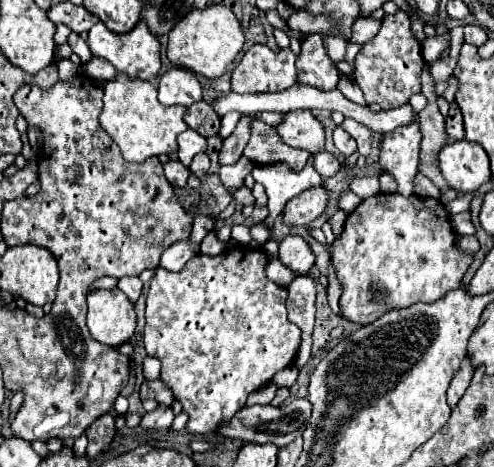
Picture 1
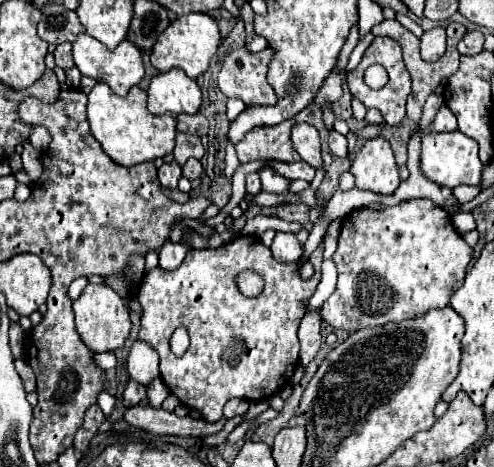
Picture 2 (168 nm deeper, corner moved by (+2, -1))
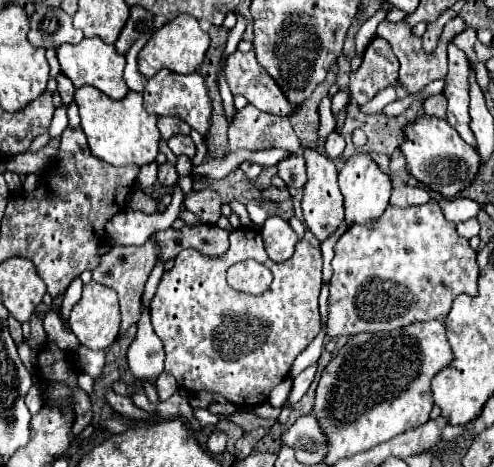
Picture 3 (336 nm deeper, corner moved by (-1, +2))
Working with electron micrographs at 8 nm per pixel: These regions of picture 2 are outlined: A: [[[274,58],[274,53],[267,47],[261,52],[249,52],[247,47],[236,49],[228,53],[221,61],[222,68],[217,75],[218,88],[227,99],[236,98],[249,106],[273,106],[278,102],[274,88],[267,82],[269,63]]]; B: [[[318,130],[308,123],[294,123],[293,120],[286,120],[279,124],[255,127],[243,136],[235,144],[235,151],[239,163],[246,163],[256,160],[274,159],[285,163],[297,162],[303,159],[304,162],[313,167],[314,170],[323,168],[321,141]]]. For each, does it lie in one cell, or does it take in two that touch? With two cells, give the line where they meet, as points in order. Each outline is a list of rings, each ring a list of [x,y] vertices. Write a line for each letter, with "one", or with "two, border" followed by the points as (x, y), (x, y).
A: one
B: two, border (294, 123), (289, 133), (289, 139), (300, 158)

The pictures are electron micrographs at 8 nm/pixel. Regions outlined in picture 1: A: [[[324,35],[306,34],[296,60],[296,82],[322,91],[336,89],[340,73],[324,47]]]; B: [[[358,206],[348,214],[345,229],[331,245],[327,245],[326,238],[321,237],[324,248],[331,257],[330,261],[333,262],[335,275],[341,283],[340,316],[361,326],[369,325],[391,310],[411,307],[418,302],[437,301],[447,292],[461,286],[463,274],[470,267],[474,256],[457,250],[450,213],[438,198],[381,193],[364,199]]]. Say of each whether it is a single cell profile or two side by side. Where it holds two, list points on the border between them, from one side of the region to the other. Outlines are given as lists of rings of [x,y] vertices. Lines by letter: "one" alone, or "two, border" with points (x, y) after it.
A: one
B: one

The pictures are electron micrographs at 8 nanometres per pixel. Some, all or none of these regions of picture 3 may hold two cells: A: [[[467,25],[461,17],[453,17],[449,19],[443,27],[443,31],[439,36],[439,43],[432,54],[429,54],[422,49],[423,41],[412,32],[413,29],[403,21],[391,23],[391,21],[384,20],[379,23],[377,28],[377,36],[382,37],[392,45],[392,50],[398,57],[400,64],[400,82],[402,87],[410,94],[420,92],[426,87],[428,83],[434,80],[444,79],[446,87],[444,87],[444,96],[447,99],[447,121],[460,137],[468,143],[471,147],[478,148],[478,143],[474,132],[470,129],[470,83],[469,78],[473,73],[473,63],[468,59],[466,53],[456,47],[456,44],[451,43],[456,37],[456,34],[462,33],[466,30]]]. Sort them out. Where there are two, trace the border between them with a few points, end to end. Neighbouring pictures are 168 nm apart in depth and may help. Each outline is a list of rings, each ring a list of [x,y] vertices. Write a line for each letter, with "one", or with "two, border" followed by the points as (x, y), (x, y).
A: two, border (450, 42), (446, 47), (448, 70), (444, 79)

